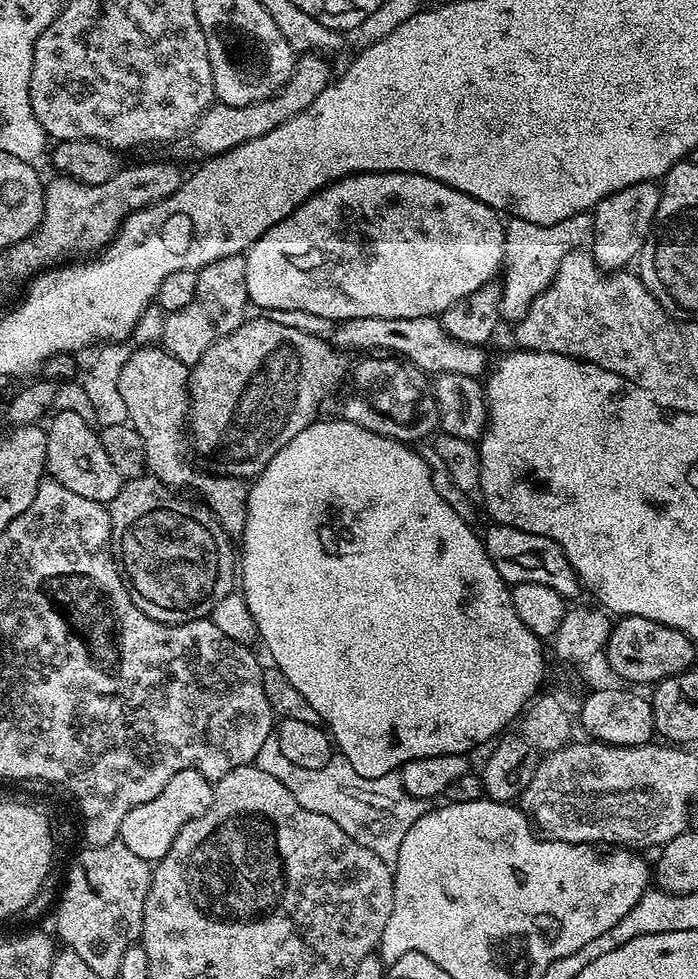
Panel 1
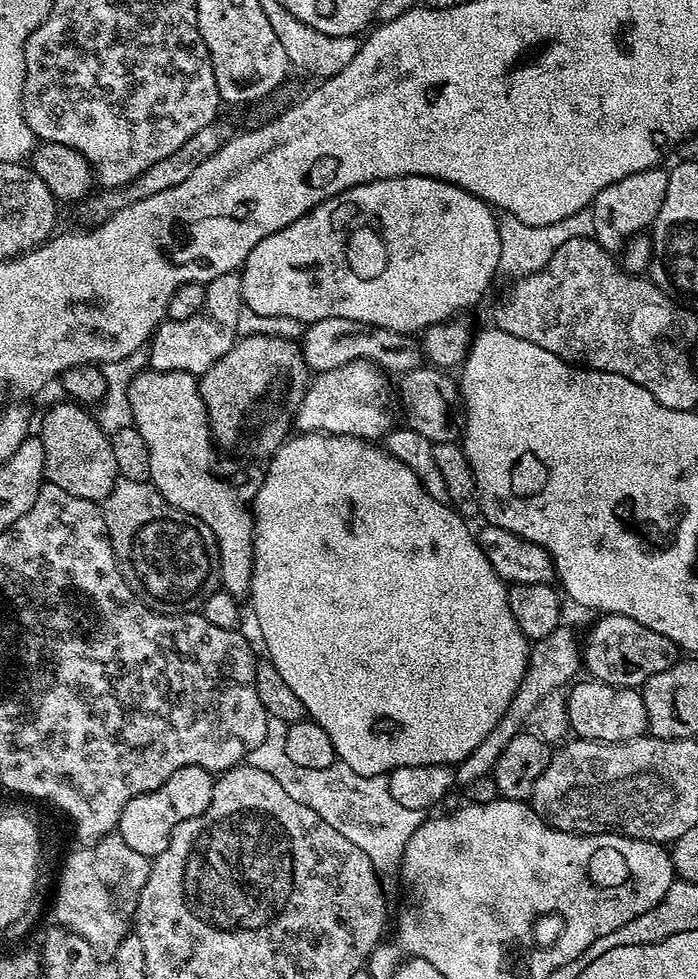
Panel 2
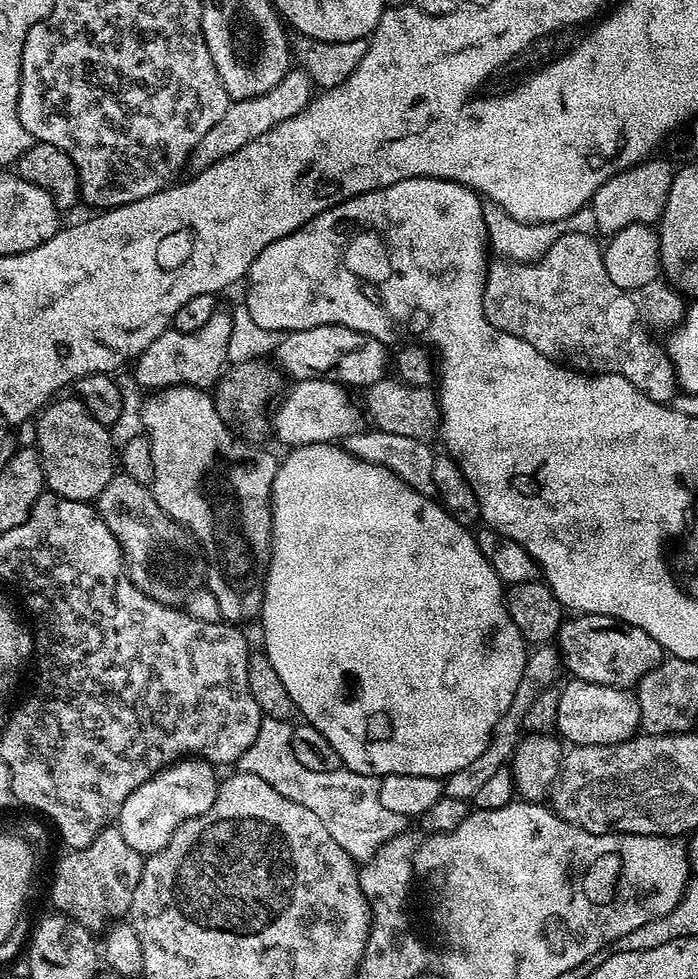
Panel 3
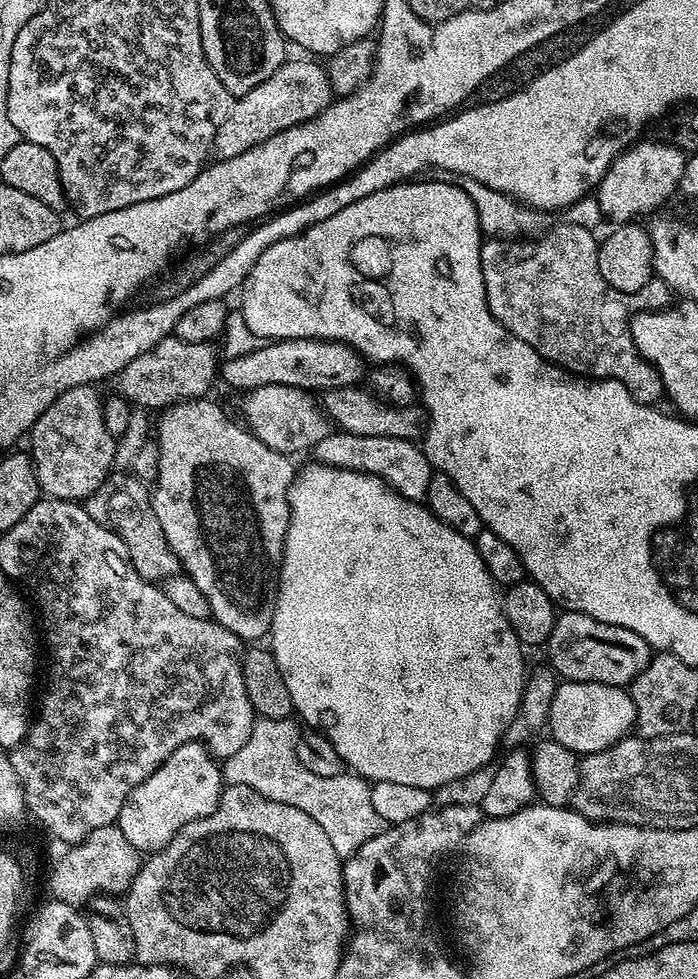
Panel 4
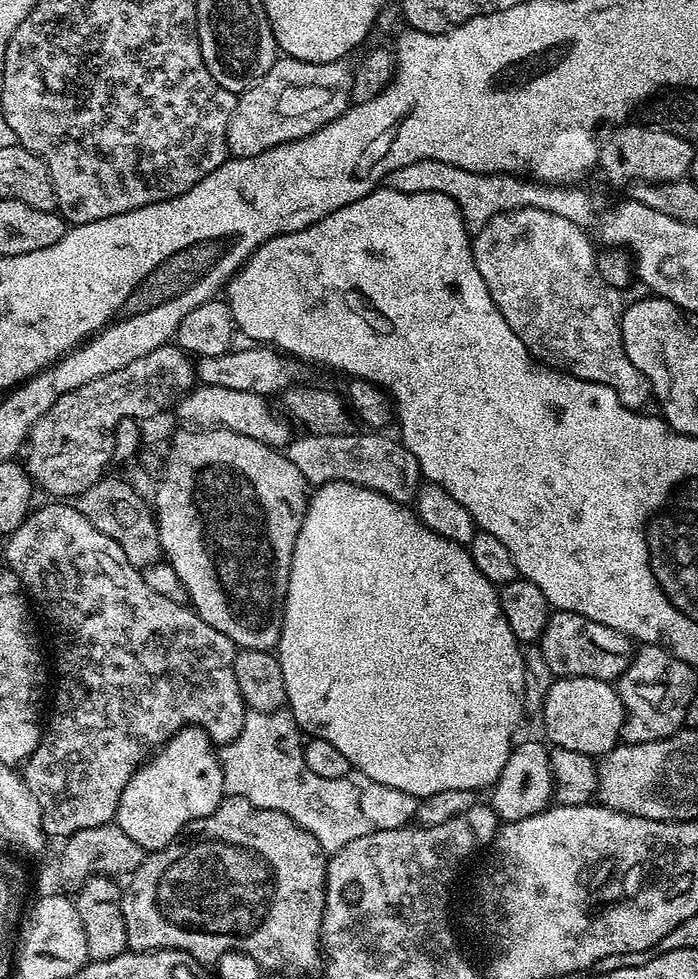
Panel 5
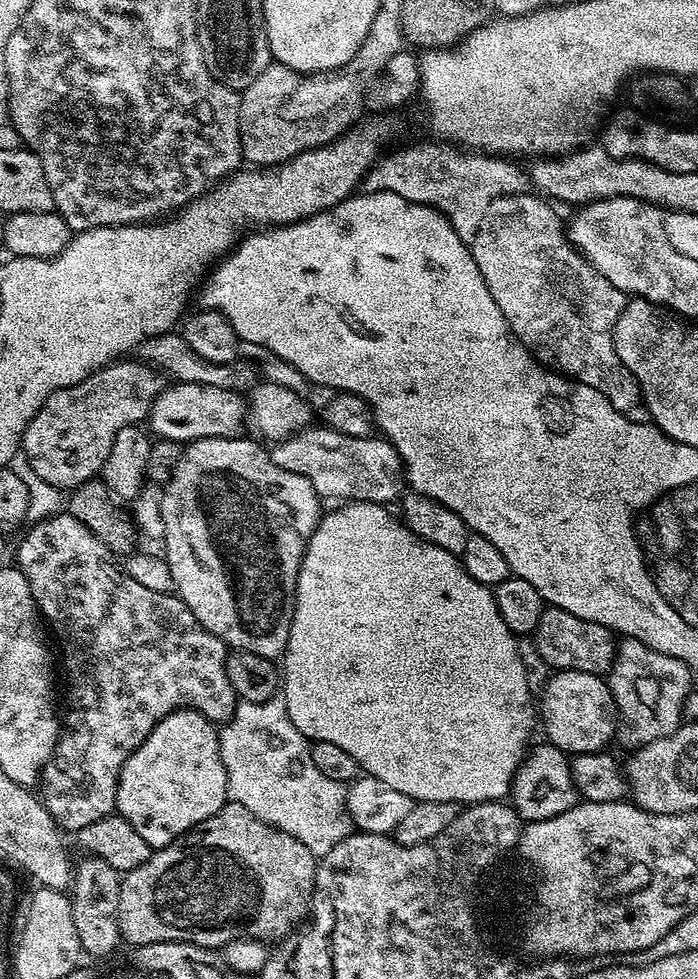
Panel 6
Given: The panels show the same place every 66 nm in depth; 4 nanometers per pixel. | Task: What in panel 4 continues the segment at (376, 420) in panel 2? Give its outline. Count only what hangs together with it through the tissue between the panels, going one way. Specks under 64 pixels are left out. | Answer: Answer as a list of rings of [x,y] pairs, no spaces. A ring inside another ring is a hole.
[[[267,384],[243,393],[244,401],[240,404],[243,423],[249,432],[253,432],[259,440],[266,442],[270,450],[278,450],[289,454],[304,452],[322,442],[330,431],[330,421],[323,411],[312,401],[311,391],[294,386],[278,386]]]

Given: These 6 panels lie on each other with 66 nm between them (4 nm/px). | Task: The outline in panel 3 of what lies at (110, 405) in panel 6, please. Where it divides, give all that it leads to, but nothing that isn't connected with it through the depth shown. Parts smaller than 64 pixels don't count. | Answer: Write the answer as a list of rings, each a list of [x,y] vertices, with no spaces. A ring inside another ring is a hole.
[[[218,310],[210,318],[210,322],[202,326],[202,330],[169,330],[158,334],[158,338],[154,338],[154,342],[150,342],[150,346],[146,346],[146,350],[134,361],[136,376],[140,379],[141,386],[148,388],[147,390],[159,390],[185,384],[191,388],[211,389],[220,377],[225,375],[226,365],[229,363],[227,347],[233,319],[233,313]],[[78,398],[51,401],[39,413],[34,447],[40,453],[47,491],[57,492],[71,500],[95,501],[114,475],[114,448],[108,437],[109,429],[99,424]]]

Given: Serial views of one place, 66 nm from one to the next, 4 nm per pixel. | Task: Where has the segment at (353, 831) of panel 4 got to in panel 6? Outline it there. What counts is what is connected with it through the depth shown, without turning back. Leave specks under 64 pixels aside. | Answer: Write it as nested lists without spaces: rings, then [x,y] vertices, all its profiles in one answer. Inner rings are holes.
[[[277,694],[271,696],[266,702],[246,702],[240,700],[236,705],[234,714],[219,729],[220,733],[220,757],[226,766],[226,786],[228,787],[228,799],[233,804],[241,804],[246,806],[246,810],[250,810],[250,814],[254,814],[262,822],[266,822],[270,826],[274,826],[278,830],[282,830],[286,834],[290,834],[294,838],[298,838],[298,842],[302,842],[302,846],[306,846],[306,850],[310,850],[313,856],[319,858],[330,854],[330,850],[334,850],[334,846],[338,846],[338,842],[343,836],[349,835],[350,821],[342,811],[346,804],[346,788],[345,785],[334,782],[330,778],[326,778],[326,774],[321,774],[318,766],[314,766],[314,758],[312,757],[312,749],[308,737],[303,736],[298,730],[298,726],[294,726],[294,722],[290,722],[290,714],[286,710],[286,702],[283,695]]]

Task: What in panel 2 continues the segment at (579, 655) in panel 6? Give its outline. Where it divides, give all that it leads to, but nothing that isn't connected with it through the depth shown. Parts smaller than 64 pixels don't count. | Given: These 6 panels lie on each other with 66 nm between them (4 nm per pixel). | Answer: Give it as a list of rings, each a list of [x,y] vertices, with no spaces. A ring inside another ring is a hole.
[[[604,614],[582,640],[582,664],[587,675],[615,688],[643,689],[646,681],[654,678],[654,674],[662,674],[662,670],[670,670],[678,659],[678,649],[670,638],[658,634],[658,630],[650,630],[650,626],[642,626],[642,622],[634,622],[629,616]]]

